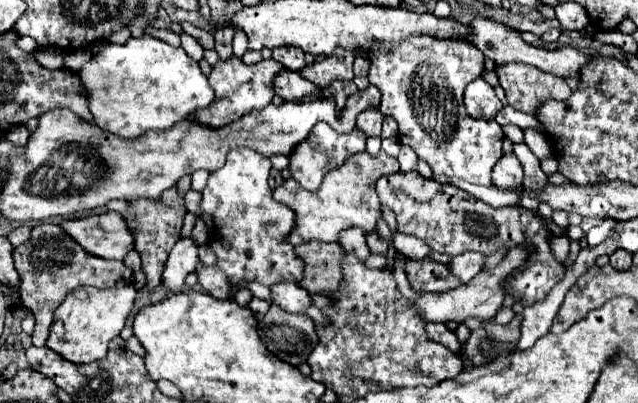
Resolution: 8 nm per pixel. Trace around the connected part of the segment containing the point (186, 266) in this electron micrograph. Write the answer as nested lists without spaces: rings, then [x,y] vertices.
[[[192,238],[180,240],[172,252],[170,258],[164,266],[162,272],[162,284],[170,290],[170,292],[178,292],[184,286],[184,278],[196,270],[198,264],[198,246],[194,244]]]

